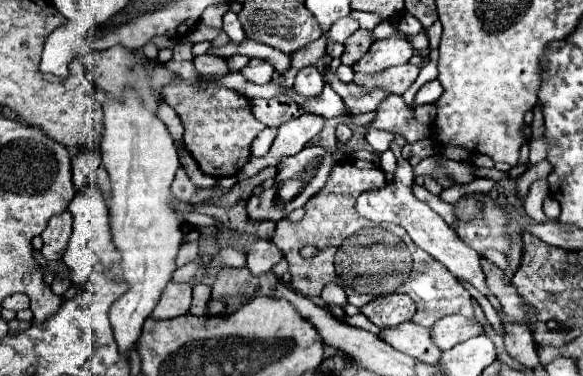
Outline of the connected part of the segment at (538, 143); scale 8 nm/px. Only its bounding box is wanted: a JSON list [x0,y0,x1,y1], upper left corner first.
[529,137,547,163]

